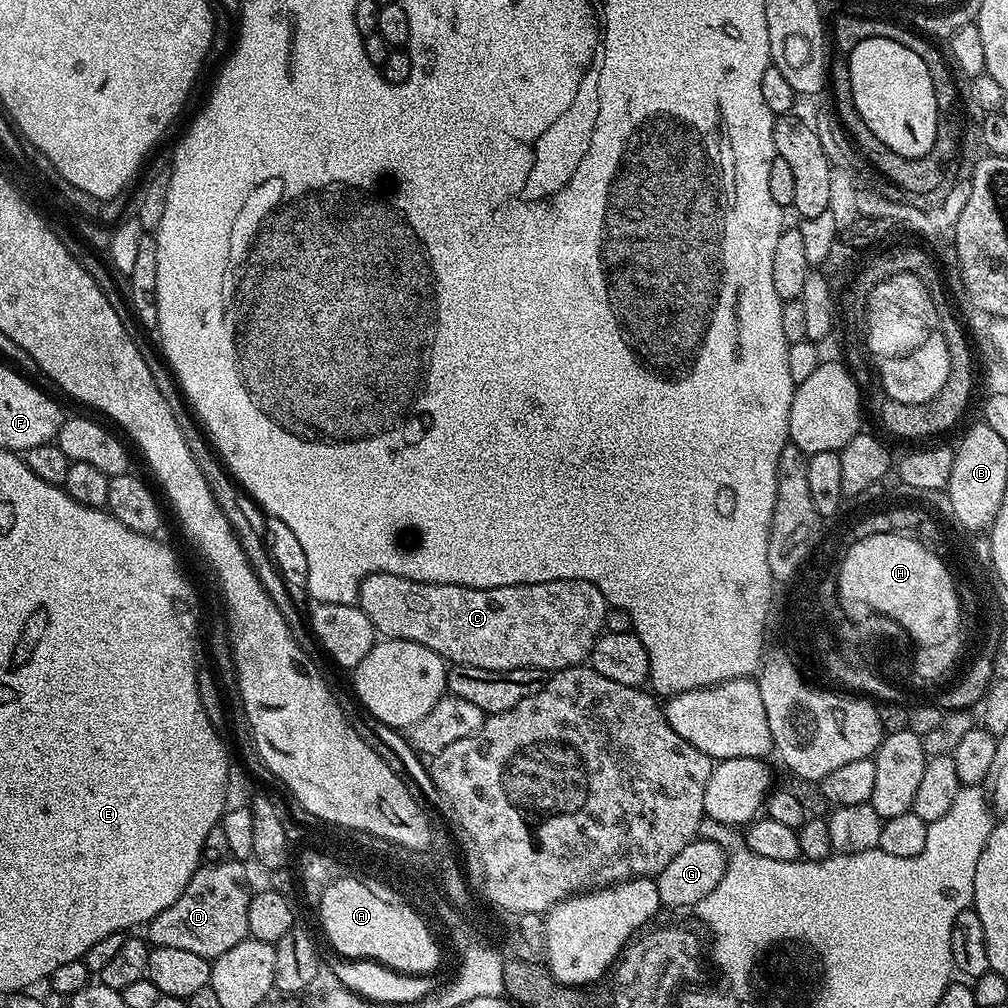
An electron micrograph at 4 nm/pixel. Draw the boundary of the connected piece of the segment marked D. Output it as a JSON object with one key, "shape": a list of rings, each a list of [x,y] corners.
{"shape":[[[221,862],[205,863],[197,868],[186,890],[178,894],[178,902],[166,906],[162,914],[148,921],[146,939],[149,945],[175,946],[178,950],[190,950],[213,961],[226,954],[230,946],[238,946],[238,942],[249,939],[250,887],[244,877],[244,867],[240,862]]]}

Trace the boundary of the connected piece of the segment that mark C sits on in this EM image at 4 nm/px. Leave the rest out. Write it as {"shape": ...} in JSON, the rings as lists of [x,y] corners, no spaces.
{"shape":[[[375,572],[365,576],[360,583],[358,606],[366,614],[366,618],[370,618],[370,622],[376,627],[377,633],[381,637],[390,640],[418,642],[422,646],[434,650],[449,665],[465,664],[466,666],[478,666],[482,670],[541,668],[545,674],[561,672],[564,668],[575,668],[583,665],[591,657],[592,647],[596,645],[597,638],[604,632],[604,619],[610,607],[608,601],[598,590],[598,586],[585,580],[555,580],[554,582],[519,584],[518,586],[502,586],[501,588],[467,588],[453,584],[423,584],[422,582],[414,582],[410,578],[402,578],[398,574],[386,574],[385,572]]]}

